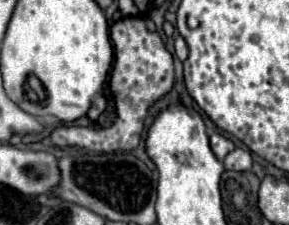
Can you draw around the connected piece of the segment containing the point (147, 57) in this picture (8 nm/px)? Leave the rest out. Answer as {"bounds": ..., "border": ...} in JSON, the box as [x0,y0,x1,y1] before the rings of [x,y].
{"bounds":[51,19,175,153],"border":[[[119,19],[111,27],[111,41],[115,54],[115,67],[111,73],[111,91],[117,103],[117,121],[109,129],[95,127],[59,127],[51,133],[55,147],[85,147],[97,153],[131,151],[139,145],[147,109],[175,83],[174,58],[157,31],[149,31],[143,19]]]}

